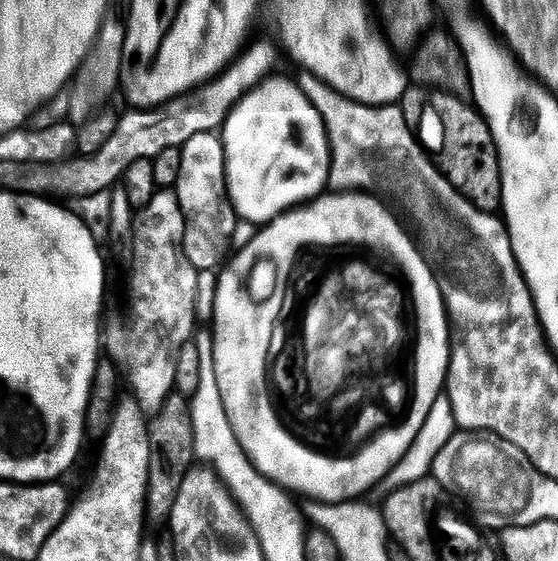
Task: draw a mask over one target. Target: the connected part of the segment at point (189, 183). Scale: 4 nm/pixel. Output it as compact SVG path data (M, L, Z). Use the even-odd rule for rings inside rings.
M199 133L181 146L178 155L180 160L174 193L184 216L182 254L199 272L216 270L223 261L226 209L226 157L221 137L217 133Z

